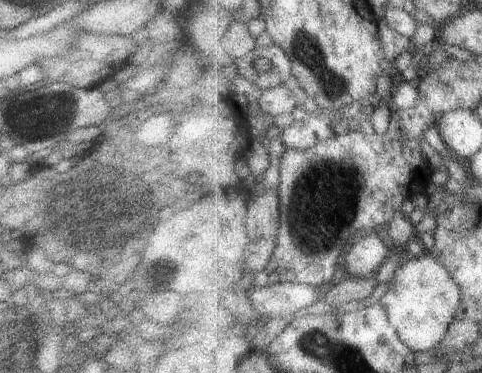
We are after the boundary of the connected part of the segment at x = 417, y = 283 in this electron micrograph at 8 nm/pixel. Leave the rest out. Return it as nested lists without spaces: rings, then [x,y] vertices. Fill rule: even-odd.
[[[424,252],[415,257],[405,256],[379,303],[388,312],[389,321],[400,338],[414,352],[431,352],[448,334],[449,328],[456,320],[461,300],[461,287],[457,285],[448,268],[435,259],[433,254]]]

